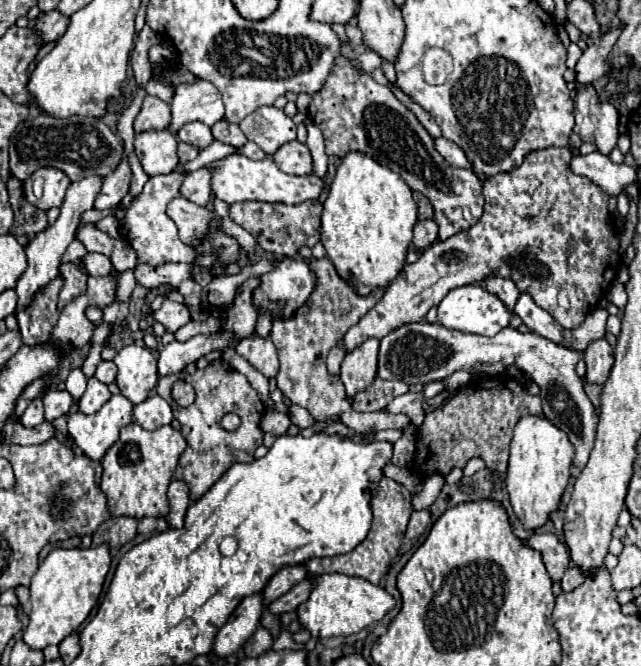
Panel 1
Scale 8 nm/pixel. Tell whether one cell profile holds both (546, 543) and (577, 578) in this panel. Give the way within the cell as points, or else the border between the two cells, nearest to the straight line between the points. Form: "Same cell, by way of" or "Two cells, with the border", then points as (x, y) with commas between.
Two cells, with the border (561, 583), (564, 574), (568, 571), (568, 568), (572, 564)

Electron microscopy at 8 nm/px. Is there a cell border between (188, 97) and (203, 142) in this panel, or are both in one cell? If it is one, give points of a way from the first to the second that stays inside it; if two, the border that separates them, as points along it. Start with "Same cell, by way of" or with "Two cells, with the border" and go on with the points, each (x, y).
Two cells, with the border (177, 135), (177, 133), (180, 131), (180, 128), (184, 127), (184, 124), (189, 124), (195, 121), (204, 123), (206, 124), (206, 126), (211, 127)

